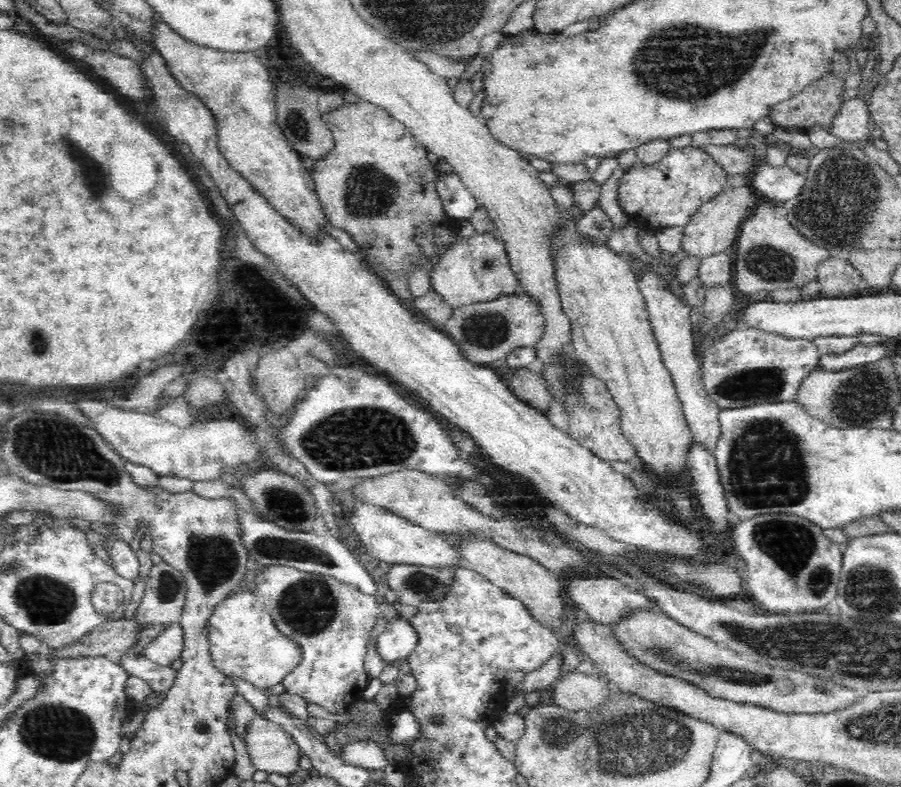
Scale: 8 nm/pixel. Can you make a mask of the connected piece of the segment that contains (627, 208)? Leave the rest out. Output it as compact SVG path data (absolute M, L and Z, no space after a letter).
M699 146L671 148L658 162L645 164L636 160L618 180L618 206L629 220L647 232L669 227L686 227L696 211L725 189L727 172L706 150Z

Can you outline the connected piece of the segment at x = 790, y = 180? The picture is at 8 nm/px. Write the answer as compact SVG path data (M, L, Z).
M761 162L756 172L750 176L750 183L758 194L774 200L792 200L804 190L806 174L794 172L788 166L774 168Z

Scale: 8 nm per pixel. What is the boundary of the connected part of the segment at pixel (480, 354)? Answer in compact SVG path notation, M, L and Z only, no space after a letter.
M520 286L514 294L495 301L457 306L444 323L447 336L458 345L464 358L486 366L490 366L494 360L505 359L515 348L534 346L544 327L537 304Z

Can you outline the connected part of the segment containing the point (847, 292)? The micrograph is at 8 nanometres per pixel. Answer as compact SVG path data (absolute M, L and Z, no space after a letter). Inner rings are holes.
M830 257L820 262L816 283L820 287L820 296L828 297L853 297L858 294L858 284L862 280L860 271L850 263L836 257Z

